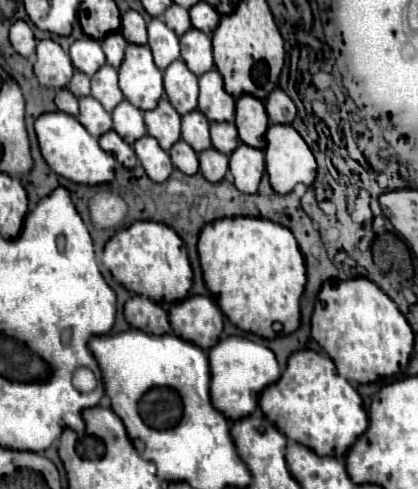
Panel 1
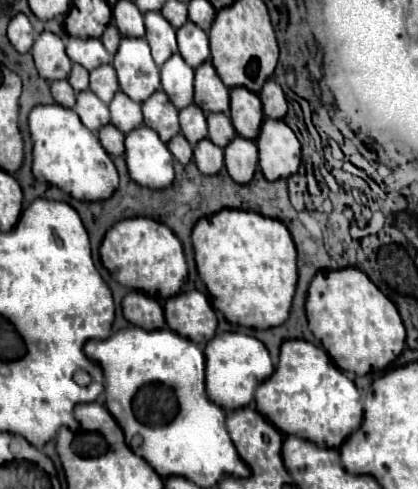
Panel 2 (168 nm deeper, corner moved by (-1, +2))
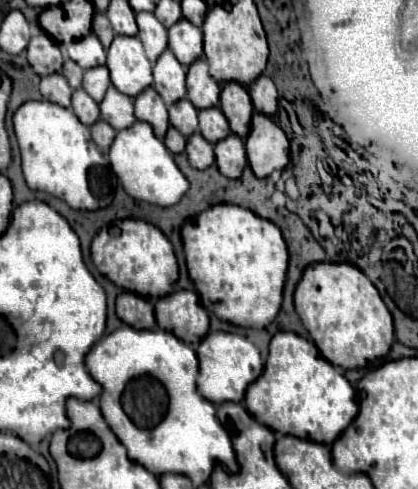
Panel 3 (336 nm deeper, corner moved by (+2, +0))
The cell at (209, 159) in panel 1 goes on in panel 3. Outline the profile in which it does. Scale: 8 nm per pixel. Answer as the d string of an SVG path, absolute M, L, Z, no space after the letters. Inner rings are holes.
M198 131L188 137L188 141L186 141L186 153L188 153L190 165L196 167L196 169L208 169L216 161L214 145L208 143Z

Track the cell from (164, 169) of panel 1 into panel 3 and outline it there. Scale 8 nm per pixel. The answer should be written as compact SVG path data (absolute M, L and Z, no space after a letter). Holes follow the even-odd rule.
M136 121L132 127L118 131L116 143L112 143L110 147L110 165L112 171L120 177L120 183L126 193L140 201L170 207L178 203L188 189L188 181L176 167L172 153L160 139L156 139L152 127L144 121Z

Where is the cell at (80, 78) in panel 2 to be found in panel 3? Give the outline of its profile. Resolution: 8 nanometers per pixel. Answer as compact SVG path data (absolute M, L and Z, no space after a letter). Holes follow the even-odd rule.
M66 59L62 75L66 77L66 81L70 83L70 87L72 87L72 89L80 89L80 87L82 87L82 77L84 77L84 69L82 69L82 67L78 67L78 65L74 63L74 61Z

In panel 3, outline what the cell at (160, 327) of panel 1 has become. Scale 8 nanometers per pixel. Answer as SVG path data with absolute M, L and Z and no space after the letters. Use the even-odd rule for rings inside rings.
M124 291L124 293L118 295L116 315L126 325L130 325L134 329L152 329L152 327L156 327L154 307L146 299L142 299L142 297L138 297L130 291Z

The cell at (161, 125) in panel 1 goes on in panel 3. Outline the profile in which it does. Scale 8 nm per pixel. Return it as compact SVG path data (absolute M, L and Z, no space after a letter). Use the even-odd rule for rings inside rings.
M152 87L142 91L134 99L134 113L136 113L136 119L146 121L146 123L152 125L152 129L156 131L158 139L164 139L164 135L166 135L166 131L170 127L168 107Z

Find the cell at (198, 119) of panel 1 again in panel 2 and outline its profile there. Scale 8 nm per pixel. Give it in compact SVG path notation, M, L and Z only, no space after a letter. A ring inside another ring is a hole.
M195 105L183 107L179 111L179 125L181 125L181 133L187 137L187 141L191 145L195 145L197 141L207 137L205 113L199 107L195 107Z

